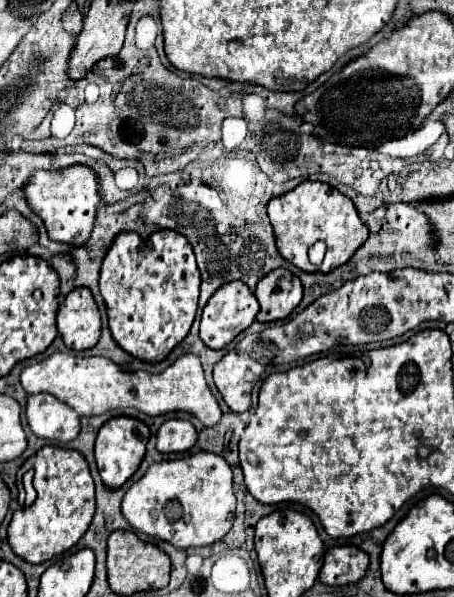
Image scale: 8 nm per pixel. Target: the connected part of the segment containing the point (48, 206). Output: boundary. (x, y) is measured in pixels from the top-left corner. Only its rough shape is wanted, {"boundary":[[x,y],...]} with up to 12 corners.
{"boundary":[[88,166],[36,170],[26,200],[50,240],[86,244],[100,204]]}

